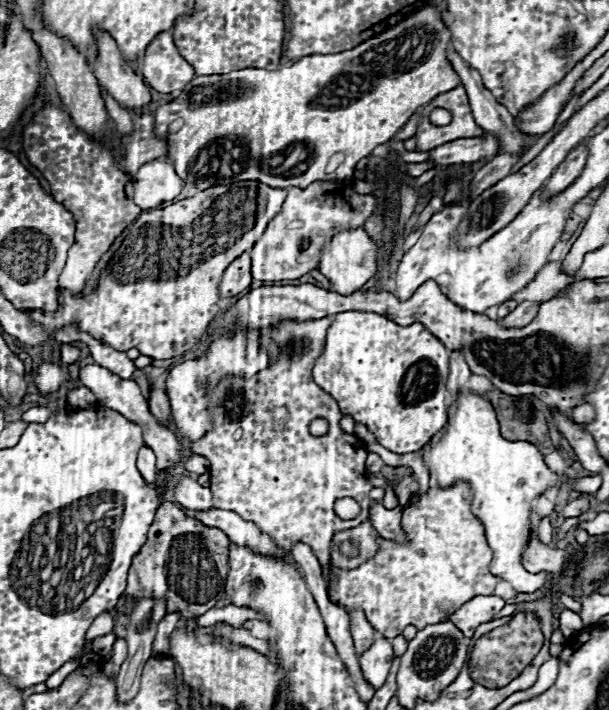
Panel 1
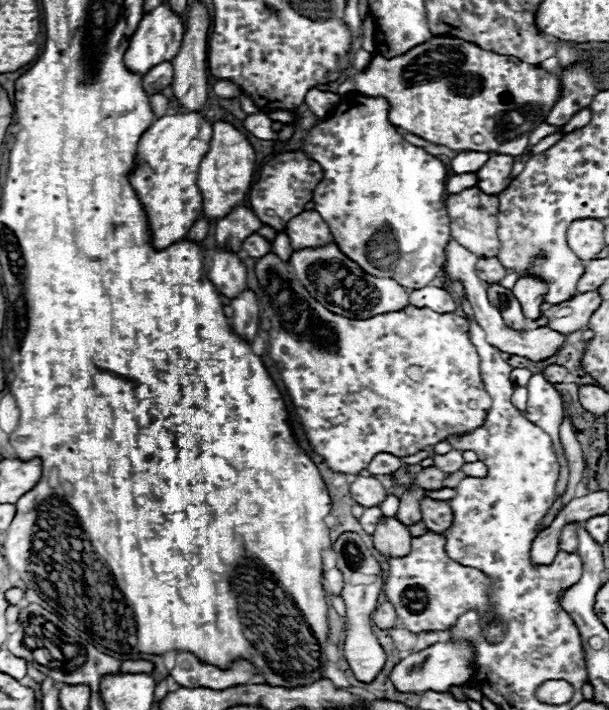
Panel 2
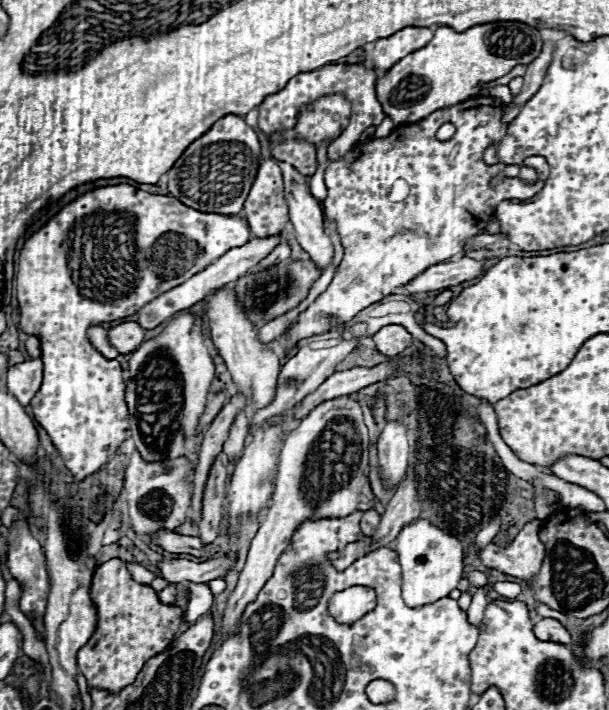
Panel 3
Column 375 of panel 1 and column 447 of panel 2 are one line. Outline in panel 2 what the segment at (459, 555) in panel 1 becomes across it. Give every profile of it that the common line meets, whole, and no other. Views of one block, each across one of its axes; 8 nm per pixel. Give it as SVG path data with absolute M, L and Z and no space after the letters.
M426 532L422 536L414 536L412 538L412 552L404 558L392 558L390 564L390 572L388 572L388 580L384 584L384 592L388 596L388 600L392 602L392 606L396 608L396 614L400 618L400 622L404 624L406 630L410 632L432 632L432 630L448 630L456 618L468 610L476 610L478 614L488 612L490 608L490 578L474 568L464 568L460 564L456 564L454 560L450 560L444 552L444 536L436 534L436 532Z

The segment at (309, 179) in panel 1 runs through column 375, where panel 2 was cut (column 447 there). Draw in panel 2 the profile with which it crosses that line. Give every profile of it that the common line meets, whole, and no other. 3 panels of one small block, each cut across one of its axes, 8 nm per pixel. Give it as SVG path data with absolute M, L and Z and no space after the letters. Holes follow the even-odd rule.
M434 36L432 40L408 50L404 56L390 60L384 56L374 56L366 70L356 76L356 90L364 96L386 98L390 104L390 124L416 134L426 142L446 146L454 152L496 152L518 156L526 150L526 146L514 146L514 138L526 136L544 122L554 102L558 100L560 80L556 74L548 74L540 66L520 62L518 58L488 52L458 38ZM474 134L484 138L480 146L472 142Z

